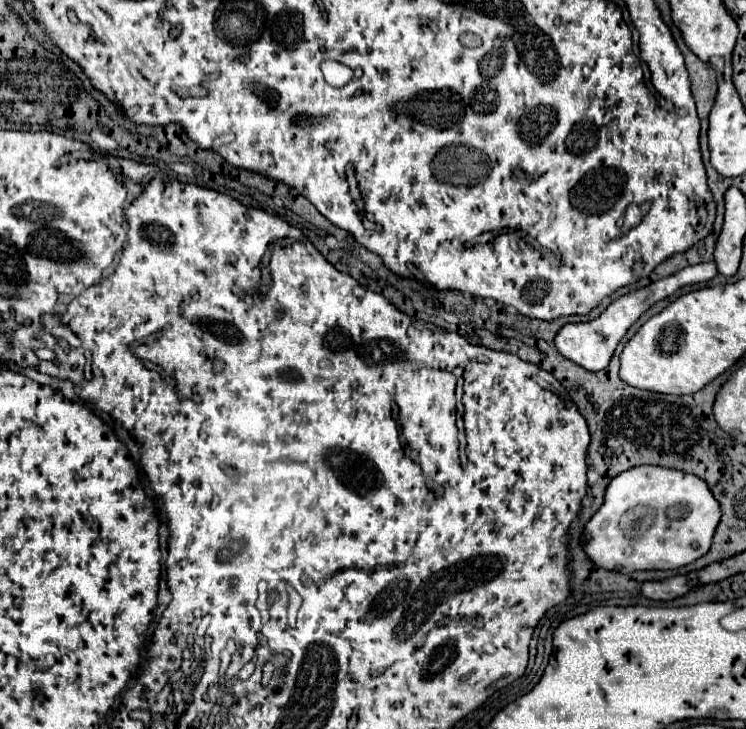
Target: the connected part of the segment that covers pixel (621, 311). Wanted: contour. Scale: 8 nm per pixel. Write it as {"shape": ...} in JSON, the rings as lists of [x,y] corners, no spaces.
{"shape":[[[697,263],[697,265],[689,265],[681,271],[677,271],[675,275],[671,277],[665,277],[665,279],[659,279],[655,283],[651,283],[649,287],[645,289],[637,289],[637,291],[631,291],[623,297],[619,297],[617,301],[613,301],[597,319],[589,321],[589,323],[569,323],[565,325],[557,337],[555,337],[555,345],[559,349],[559,353],[563,357],[567,357],[569,361],[581,365],[583,369],[587,371],[601,371],[609,365],[611,361],[611,355],[617,347],[617,343],[623,339],[623,335],[629,331],[629,327],[651,307],[655,305],[657,301],[663,301],[665,297],[673,295],[677,289],[685,287],[685,285],[691,285],[691,283],[705,283],[709,279],[713,279],[717,275],[717,267],[715,263]]]}

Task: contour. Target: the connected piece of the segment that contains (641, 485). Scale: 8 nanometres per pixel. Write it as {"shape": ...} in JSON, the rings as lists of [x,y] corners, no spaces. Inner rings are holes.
{"shape":[[[639,465],[611,479],[605,493],[605,503],[585,525],[585,535],[589,535],[589,539],[583,545],[583,549],[597,567],[609,571],[633,573],[679,569],[683,565],[697,561],[709,551],[719,519],[721,519],[719,503],[713,497],[709,485],[701,477],[677,469]],[[639,505],[655,505],[657,513],[655,521],[649,525],[645,533],[631,537],[619,527],[619,521],[627,511]],[[673,505],[685,507],[687,513],[677,515],[671,513],[673,509],[669,507]]]}

